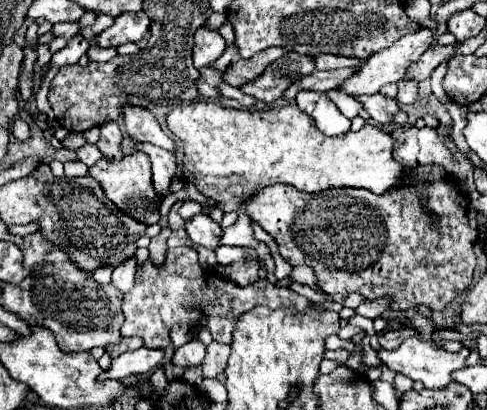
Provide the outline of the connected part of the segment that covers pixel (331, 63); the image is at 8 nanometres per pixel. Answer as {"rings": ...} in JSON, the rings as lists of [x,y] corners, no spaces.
{"rings":[[[324,53],[316,55],[314,61],[316,61],[316,69],[322,69],[322,71],[334,71],[334,69],[342,69],[342,67],[360,69],[364,63],[356,57],[336,57],[336,55],[324,55]]]}

